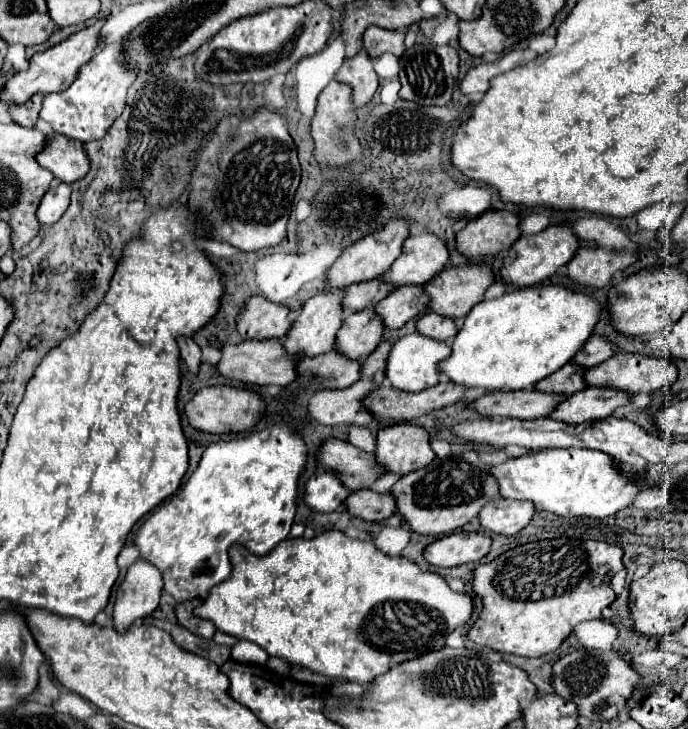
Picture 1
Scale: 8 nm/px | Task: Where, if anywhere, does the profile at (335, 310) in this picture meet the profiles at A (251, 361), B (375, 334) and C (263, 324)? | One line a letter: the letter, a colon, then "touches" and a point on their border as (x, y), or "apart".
A: touches (286, 350)
B: touches (338, 330)
C: touches (287, 331)

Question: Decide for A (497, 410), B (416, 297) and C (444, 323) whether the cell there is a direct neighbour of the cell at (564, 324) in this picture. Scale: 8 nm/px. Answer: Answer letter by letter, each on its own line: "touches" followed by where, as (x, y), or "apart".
A: touches (511, 390)
B: apart
C: touches (455, 333)

